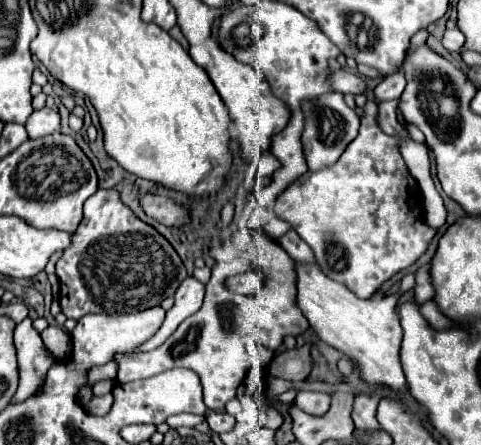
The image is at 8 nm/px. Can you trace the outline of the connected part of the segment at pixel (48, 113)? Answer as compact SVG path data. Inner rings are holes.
M41 108L41 110L35 110L27 124L27 134L29 138L43 138L43 136L49 136L53 132L59 130L59 114L55 108Z

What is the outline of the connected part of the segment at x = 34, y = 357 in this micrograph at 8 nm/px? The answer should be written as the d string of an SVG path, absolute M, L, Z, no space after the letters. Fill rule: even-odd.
M25 318L15 326L15 348L19 364L19 388L11 400L21 402L37 392L47 376L47 370L51 364L55 364L55 358L47 352L47 348L43 348L43 340L31 326L31 318Z

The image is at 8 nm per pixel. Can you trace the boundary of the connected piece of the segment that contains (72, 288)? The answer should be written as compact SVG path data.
M99 188L85 202L85 216L71 246L55 264L61 282L61 312L79 320L89 312L127 314L159 306L187 278L175 248L153 226L139 220L115 188Z

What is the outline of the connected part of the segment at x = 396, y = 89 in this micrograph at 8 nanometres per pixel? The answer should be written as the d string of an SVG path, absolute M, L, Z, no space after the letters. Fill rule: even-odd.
M395 72L391 76L385 76L377 88L373 90L375 94L375 100L377 102L383 102L383 100L397 100L405 90L405 78L403 78L403 72Z

